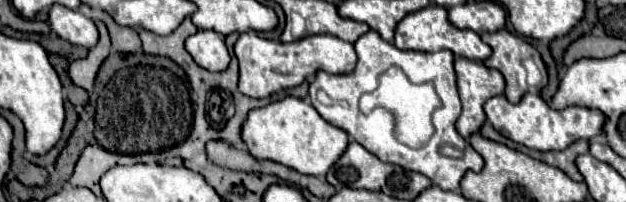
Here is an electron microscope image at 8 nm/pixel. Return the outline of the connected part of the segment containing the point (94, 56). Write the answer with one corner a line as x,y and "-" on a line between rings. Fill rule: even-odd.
98,22
98,28
100,28
100,40
98,40
96,48
92,48
84,60
76,60
68,68
68,74
70,74
72,82
76,86
88,90
88,92
94,90
94,78
98,74
98,68
102,66
102,62
110,54
110,36
108,36
108,30
106,30
106,26
102,22

